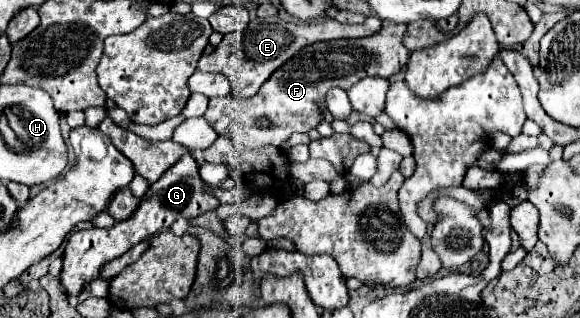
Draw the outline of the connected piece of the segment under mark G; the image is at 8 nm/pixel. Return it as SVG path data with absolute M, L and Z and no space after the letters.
M187 153L179 159L179 163L175 163L175 167L171 167L171 171L165 171L161 175L159 181L151 183L145 197L141 199L139 207L135 209L135 213L129 219L117 221L113 227L109 229L81 229L77 233L73 233L65 245L65 255L63 255L63 273L61 273L61 285L65 289L67 295L75 295L79 293L89 281L97 279L101 267L123 255L125 251L129 251L133 245L145 241L147 237L155 235L161 229L171 227L171 223L179 217L185 219L193 219L197 215L201 215L203 211L215 209L219 207L219 201L209 195L205 189L203 179L199 177L199 165L195 163L195 159Z

